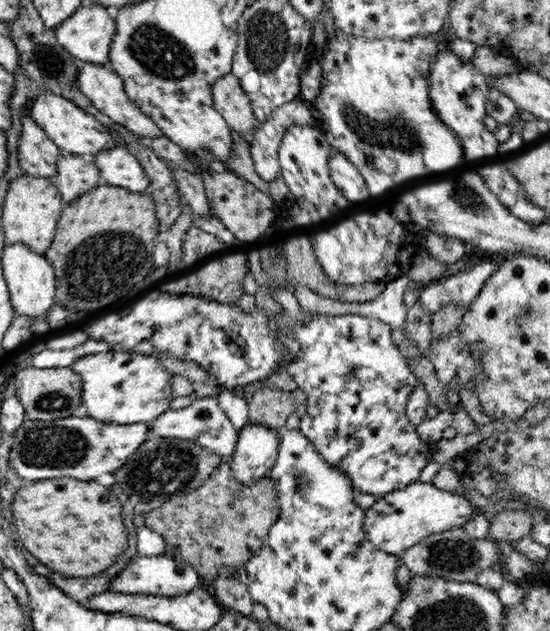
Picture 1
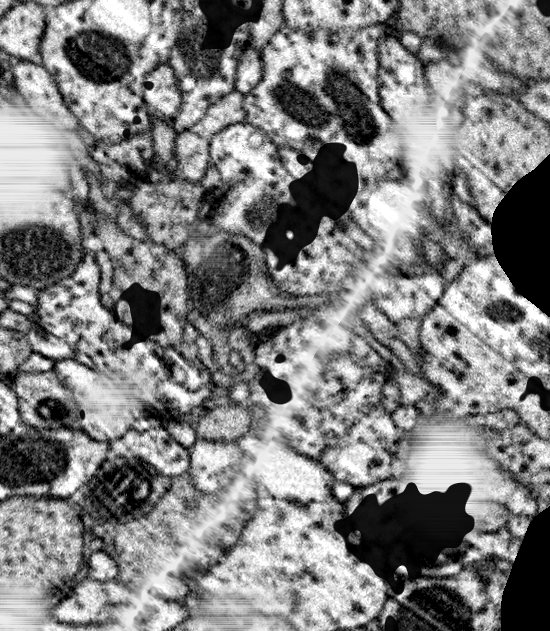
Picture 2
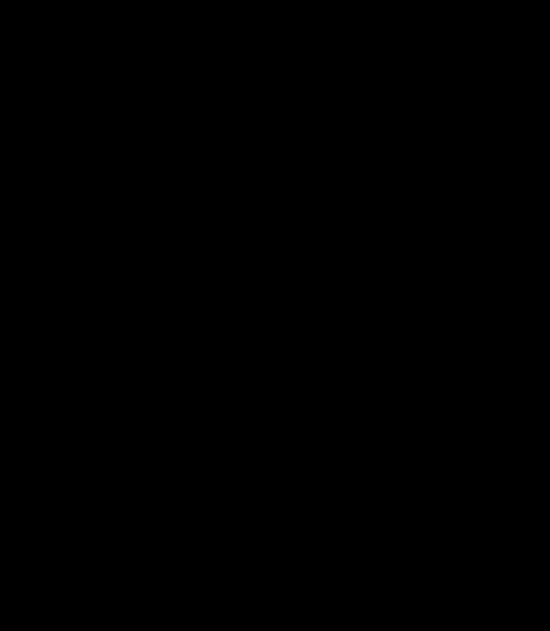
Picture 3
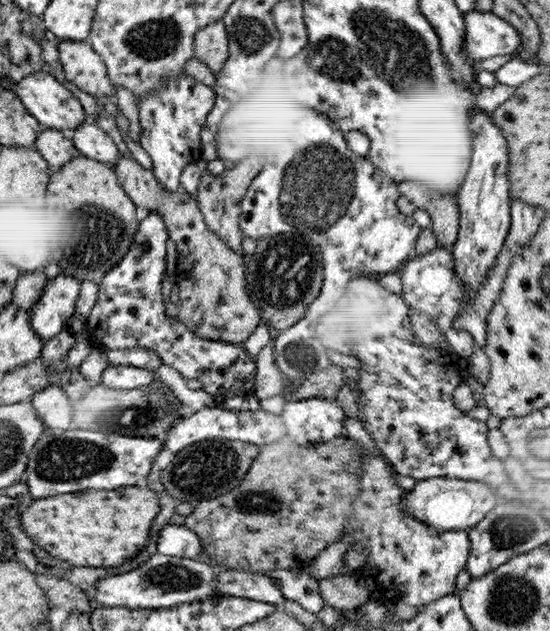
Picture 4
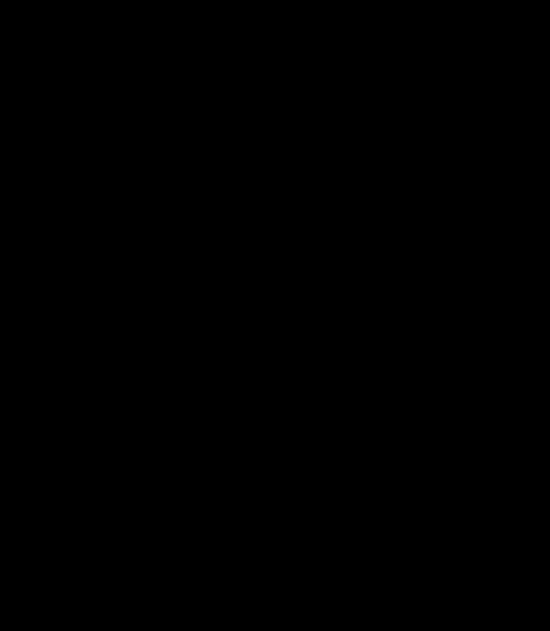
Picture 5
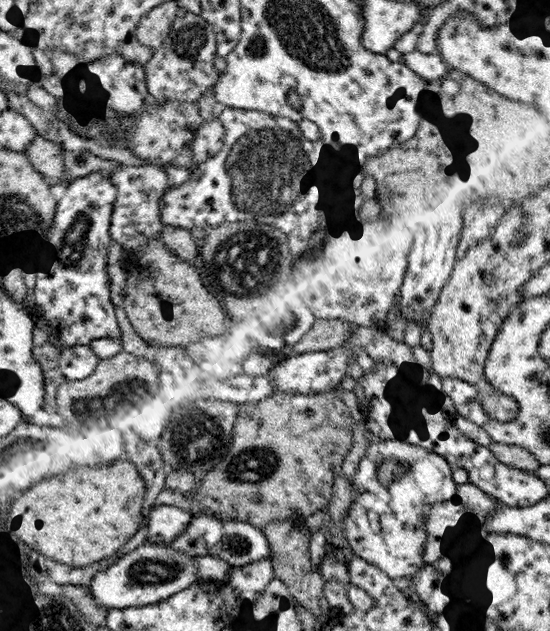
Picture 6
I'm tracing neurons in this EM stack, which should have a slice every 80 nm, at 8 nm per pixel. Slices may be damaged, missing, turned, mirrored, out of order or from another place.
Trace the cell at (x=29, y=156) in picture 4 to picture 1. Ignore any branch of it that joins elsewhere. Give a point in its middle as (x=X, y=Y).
(x=31, y=209)

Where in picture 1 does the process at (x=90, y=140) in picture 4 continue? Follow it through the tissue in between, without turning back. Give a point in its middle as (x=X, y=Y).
(x=117, y=167)

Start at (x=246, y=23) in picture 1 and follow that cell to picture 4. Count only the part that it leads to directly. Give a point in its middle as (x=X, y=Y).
(x=252, y=39)

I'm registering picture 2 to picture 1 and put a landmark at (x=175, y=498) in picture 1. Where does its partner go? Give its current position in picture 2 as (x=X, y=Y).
(x=130, y=521)

